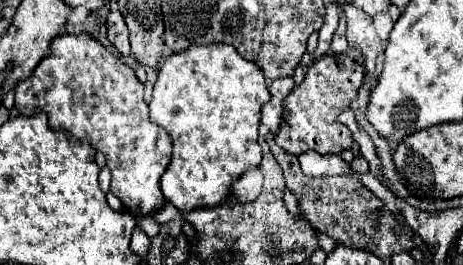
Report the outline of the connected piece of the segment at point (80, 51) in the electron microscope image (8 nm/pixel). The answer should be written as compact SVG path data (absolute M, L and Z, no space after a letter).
M58 35L52 53L38 63L28 79L18 83L16 107L22 115L32 115L34 109L46 111L52 129L64 129L104 153L112 171L110 191L136 219L154 215L166 205L160 179L172 159L172 137L148 119L144 85L136 79L134 69L90 35Z

